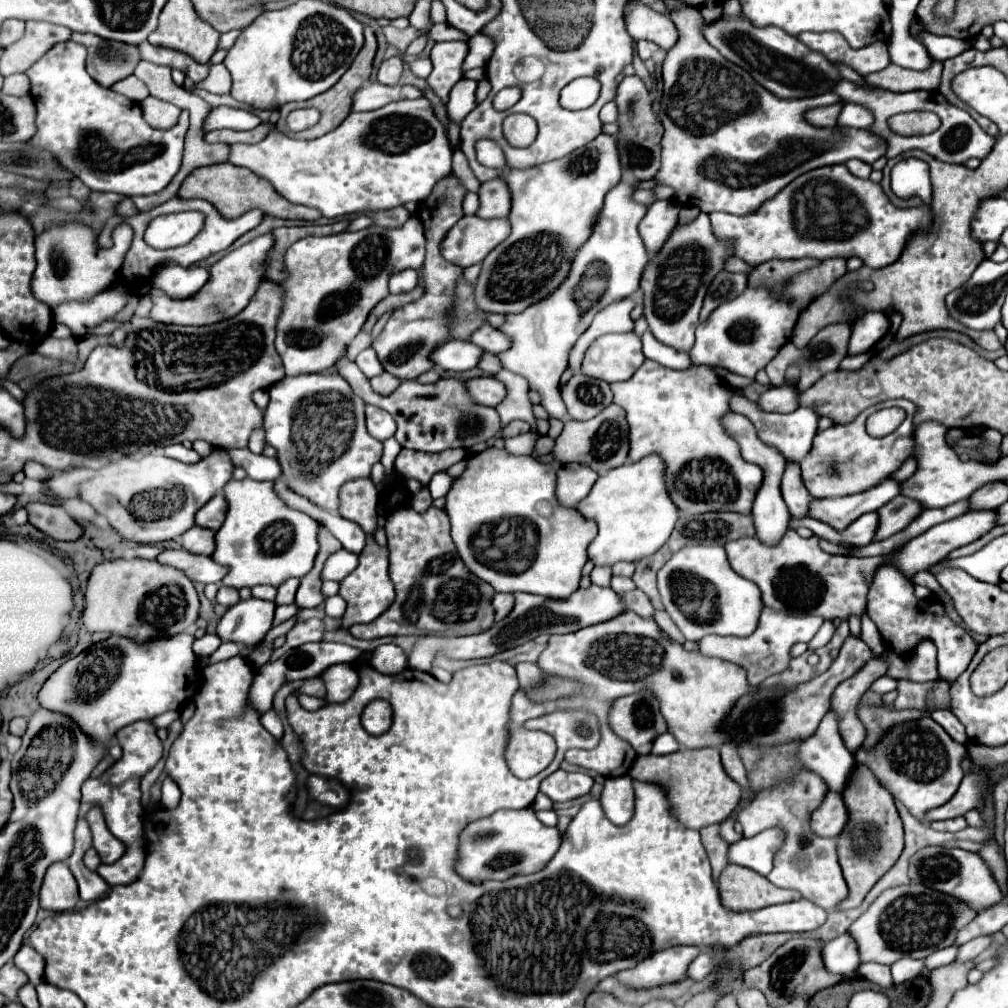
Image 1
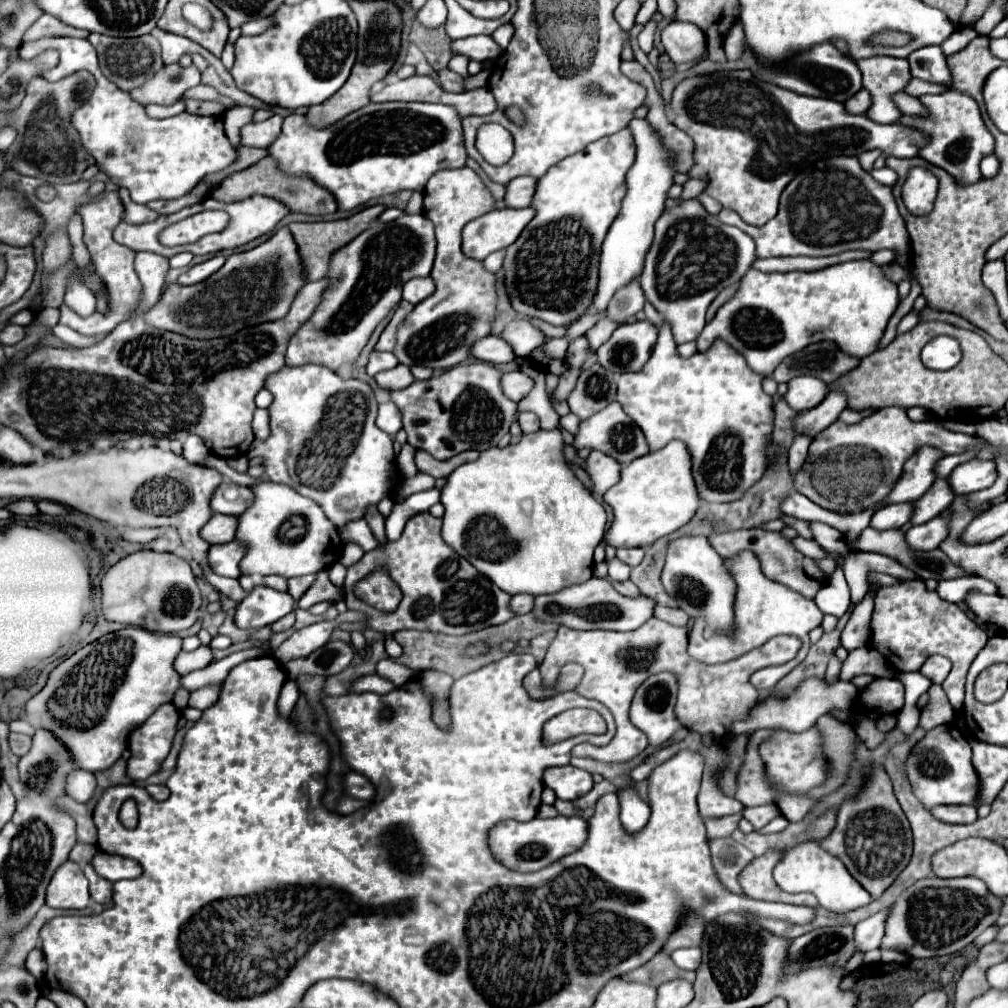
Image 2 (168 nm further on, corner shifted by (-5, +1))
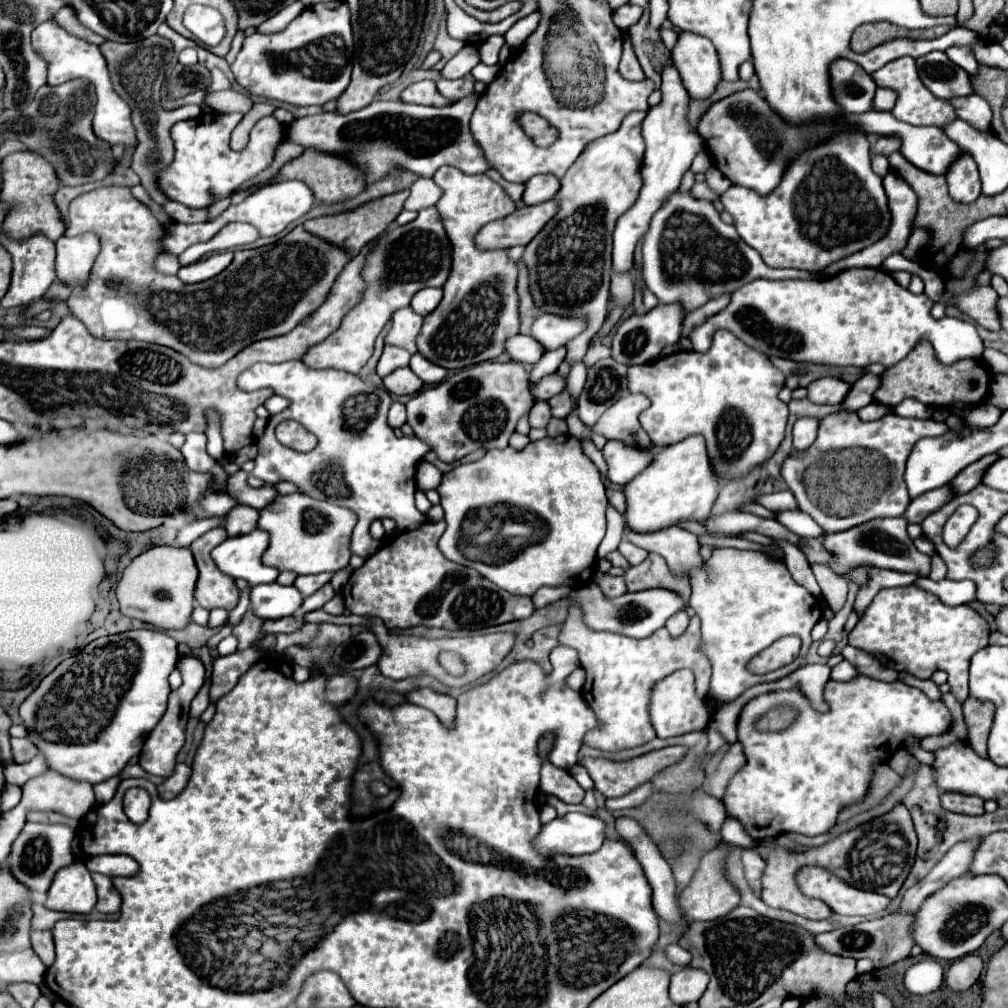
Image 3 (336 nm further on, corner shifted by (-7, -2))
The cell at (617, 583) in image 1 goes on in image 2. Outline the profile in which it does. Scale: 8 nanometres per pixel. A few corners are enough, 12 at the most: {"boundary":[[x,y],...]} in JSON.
{"boundary":[[621,560],[609,562],[609,580],[629,580],[631,568]]}

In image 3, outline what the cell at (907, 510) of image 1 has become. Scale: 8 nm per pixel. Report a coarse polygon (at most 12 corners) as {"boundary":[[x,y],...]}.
{"boundary":[[999,455],[975,461],[951,481],[955,495],[967,493],[981,483]]}

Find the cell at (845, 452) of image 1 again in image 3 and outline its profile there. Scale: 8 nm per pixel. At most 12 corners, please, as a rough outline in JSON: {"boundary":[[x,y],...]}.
{"boundary":[[821,419],[781,477],[827,533],[899,517],[933,419]]}

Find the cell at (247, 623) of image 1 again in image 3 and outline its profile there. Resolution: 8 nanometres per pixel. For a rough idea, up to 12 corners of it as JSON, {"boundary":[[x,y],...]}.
{"boundary":[[267,583],[251,589],[261,619],[295,615],[303,603],[297,587]]}

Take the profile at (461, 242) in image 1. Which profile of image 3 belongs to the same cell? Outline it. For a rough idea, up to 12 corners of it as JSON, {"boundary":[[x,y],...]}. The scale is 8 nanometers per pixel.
{"boundary":[[557,199],[485,225],[479,249],[527,245],[559,211]]}

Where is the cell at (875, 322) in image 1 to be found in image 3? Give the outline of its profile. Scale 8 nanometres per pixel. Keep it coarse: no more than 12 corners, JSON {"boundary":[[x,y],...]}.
{"boundary":[[881,269],[755,279],[689,339],[893,367],[919,341],[981,359],[975,325]]}

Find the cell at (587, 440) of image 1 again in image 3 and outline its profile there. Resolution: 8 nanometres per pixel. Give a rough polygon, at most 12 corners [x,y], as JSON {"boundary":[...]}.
{"boundary":[[627,395],[611,405],[591,429],[607,439],[649,447],[639,413],[645,395]]}

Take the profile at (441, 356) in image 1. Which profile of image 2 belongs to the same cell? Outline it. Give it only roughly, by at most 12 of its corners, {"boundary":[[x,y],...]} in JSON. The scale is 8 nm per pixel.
{"boundary":[[497,336],[471,346],[475,360],[501,364],[513,360],[511,346]]}

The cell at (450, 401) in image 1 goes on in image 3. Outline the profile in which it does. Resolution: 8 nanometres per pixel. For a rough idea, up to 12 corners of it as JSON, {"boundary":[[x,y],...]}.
{"boundary":[[485,361],[423,387],[407,423],[443,461],[503,449],[529,371]]}

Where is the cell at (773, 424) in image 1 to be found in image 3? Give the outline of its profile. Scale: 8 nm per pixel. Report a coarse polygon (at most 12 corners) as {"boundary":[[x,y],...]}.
{"boundary":[[865,373],[843,401],[845,411],[873,403],[879,375]]}

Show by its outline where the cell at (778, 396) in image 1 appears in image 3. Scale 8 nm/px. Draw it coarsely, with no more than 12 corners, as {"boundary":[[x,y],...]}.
{"boundary":[[817,379],[807,391],[815,403],[841,403],[851,385]]}

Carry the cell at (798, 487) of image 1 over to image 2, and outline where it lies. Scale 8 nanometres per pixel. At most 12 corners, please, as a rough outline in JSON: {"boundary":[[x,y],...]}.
{"boundary":[[795,436],[787,466],[797,474],[807,458],[811,440]]}

